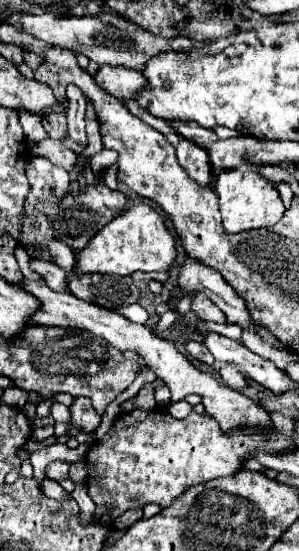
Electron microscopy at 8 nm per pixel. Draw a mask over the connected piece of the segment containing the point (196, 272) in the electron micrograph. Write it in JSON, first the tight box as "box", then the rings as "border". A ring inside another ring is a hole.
{"box":[179,255,279,347],"border":[[[185,255],[183,265],[179,267],[179,295],[185,295],[189,291],[203,291],[225,315],[227,323],[239,323],[243,329],[253,327],[255,333],[269,343],[271,347],[279,345],[279,339],[269,333],[269,329],[263,329],[263,325],[257,325],[251,317],[251,311],[245,305],[245,299],[235,293],[233,287],[215,269],[209,269],[207,265],[201,265],[201,261]]]}

